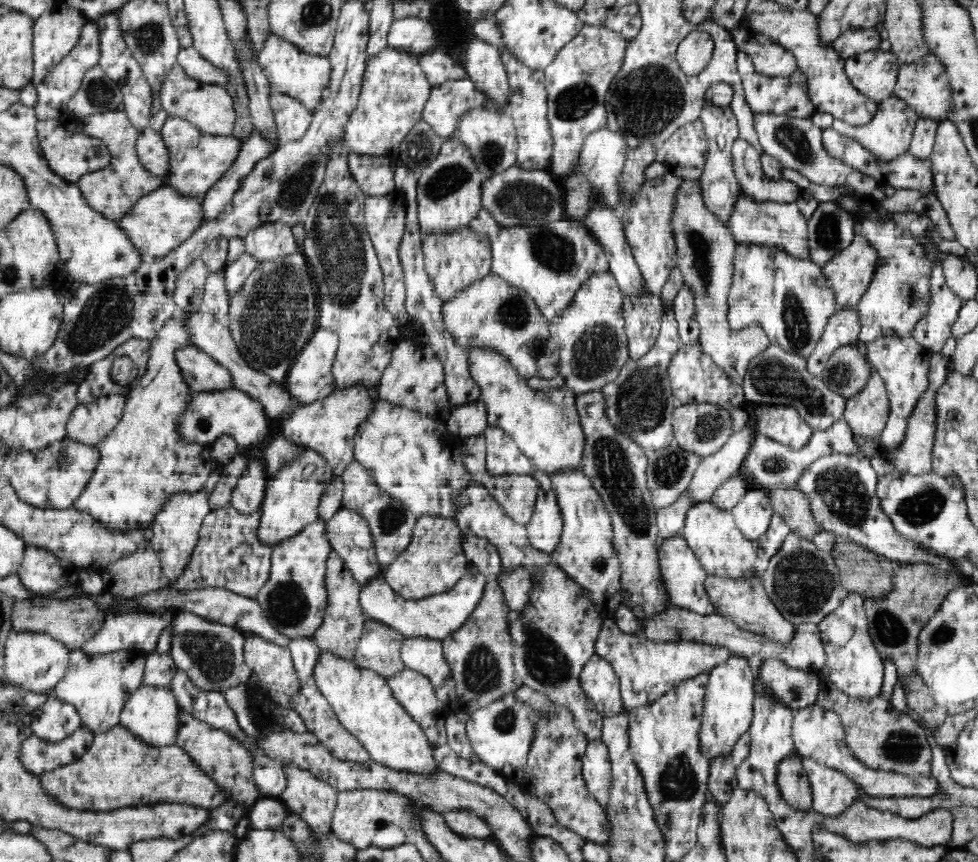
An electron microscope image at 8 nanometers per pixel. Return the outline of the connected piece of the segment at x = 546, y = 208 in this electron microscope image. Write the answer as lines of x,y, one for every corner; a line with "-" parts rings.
518,163
510,165
506,172
498,173
485,179
481,186
481,208
489,212
491,218
501,226
501,228
538,226
544,227
564,218
563,216
563,191
562,182
558,181
551,174
547,174
545,169
526,169
520,167

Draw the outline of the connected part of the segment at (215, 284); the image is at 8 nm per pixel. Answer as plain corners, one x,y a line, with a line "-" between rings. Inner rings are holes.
224,271
210,273
205,282
202,311
211,313
220,323
227,324
229,320
231,294
225,287

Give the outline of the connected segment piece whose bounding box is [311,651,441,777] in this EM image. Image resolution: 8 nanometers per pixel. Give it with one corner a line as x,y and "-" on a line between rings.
321,651
318,655
312,683
318,685
337,719
362,743
374,763
414,776
434,776
441,770
426,733
395,699
387,678
368,668
358,668
354,659
343,660
333,652

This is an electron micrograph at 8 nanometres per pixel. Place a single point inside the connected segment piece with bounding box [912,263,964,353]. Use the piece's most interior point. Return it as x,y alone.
935,328

